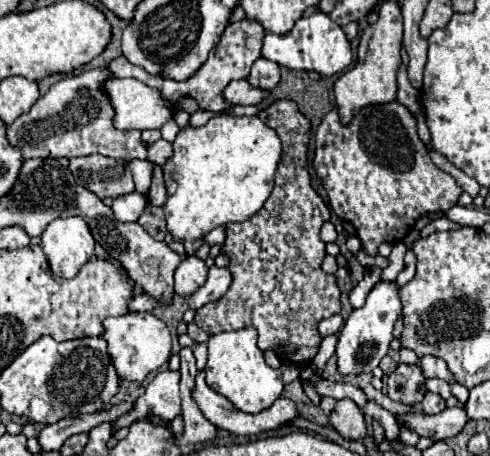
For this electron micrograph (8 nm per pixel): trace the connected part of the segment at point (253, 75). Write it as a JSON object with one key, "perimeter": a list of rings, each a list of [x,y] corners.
{"perimeter":[[[258,58],[252,66],[248,82],[252,82],[252,86],[272,90],[280,82],[280,66],[268,58]]]}

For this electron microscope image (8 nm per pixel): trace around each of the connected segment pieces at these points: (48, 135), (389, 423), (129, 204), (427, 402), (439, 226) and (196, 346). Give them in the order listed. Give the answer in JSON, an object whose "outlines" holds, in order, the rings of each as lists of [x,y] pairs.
{"outlines":[[[[96,68],[90,72],[82,72],[78,76],[64,78],[56,82],[34,106],[28,114],[22,114],[8,126],[8,140],[12,146],[20,146],[24,160],[28,158],[76,158],[76,156],[92,156],[102,154],[108,158],[122,158],[126,162],[130,160],[146,160],[146,144],[140,140],[140,130],[118,130],[114,126],[114,106],[104,90],[104,84],[112,78],[112,72],[108,68]]],[[[368,402],[368,404],[362,408],[362,412],[368,414],[368,416],[372,416],[374,420],[378,420],[380,426],[384,428],[384,434],[386,434],[390,440],[394,440],[394,438],[400,436],[400,426],[398,426],[396,416],[390,414],[388,410],[380,408],[376,402]]],[[[132,192],[132,194],[124,194],[120,198],[114,198],[112,210],[120,222],[136,222],[142,216],[142,212],[146,210],[146,206],[148,206],[148,198],[140,192]]],[[[426,392],[426,396],[424,396],[420,406],[422,406],[424,414],[438,414],[438,412],[442,412],[446,408],[444,400],[438,394],[432,394],[432,392]]],[[[440,218],[440,220],[434,220],[434,222],[430,222],[428,226],[424,226],[424,230],[422,230],[422,238],[428,236],[428,234],[432,234],[434,230],[458,230],[458,228],[462,228],[462,226],[456,224],[456,222],[446,220],[446,218]]],[[[194,342],[194,344],[192,346],[192,350],[193,350],[194,356],[196,358],[197,369],[199,371],[204,370],[206,362],[207,362],[207,357],[208,357],[206,343]]]]}

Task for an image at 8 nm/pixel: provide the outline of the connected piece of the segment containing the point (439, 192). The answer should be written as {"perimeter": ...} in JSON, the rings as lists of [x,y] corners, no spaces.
{"perimeter":[[[396,100],[362,108],[354,114],[350,124],[342,124],[338,108],[330,110],[316,132],[314,170],[328,194],[328,202],[334,214],[356,228],[362,250],[370,256],[378,256],[378,246],[382,242],[402,240],[422,214],[446,212],[448,208],[456,206],[462,194],[462,188],[456,184],[456,180],[430,160],[424,142],[418,138],[414,116]]]}

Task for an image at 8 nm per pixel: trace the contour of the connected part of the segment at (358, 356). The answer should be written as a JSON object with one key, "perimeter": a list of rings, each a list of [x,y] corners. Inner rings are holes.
{"perimeter":[[[380,280],[368,294],[366,304],[362,308],[356,308],[350,318],[344,322],[344,328],[338,336],[338,372],[340,374],[360,374],[360,372],[372,372],[378,362],[388,354],[390,342],[392,342],[392,328],[396,320],[402,314],[402,304],[398,298],[398,284]]]}

